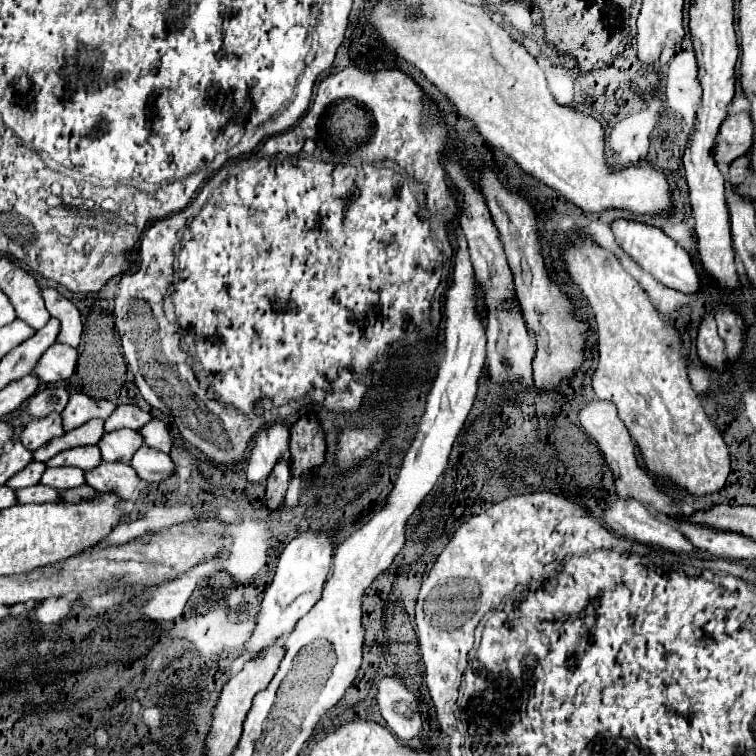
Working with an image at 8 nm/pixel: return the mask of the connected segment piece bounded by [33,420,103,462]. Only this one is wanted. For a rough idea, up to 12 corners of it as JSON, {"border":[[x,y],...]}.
{"border":[[91,420],[33,452],[33,460],[91,446],[103,436],[103,420]]}

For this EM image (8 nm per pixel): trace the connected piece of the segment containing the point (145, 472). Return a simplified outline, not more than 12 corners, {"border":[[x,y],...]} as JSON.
{"border":[[149,446],[129,466],[145,482],[167,480],[175,464]]}

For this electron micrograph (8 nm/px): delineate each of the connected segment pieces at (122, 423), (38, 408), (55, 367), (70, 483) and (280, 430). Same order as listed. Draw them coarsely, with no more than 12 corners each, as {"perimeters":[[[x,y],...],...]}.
{"perimeters":[[[121,404],[105,420],[105,432],[139,430],[153,416],[133,404]],[[45,388],[27,402],[33,418],[63,412],[69,394],[63,388]],[[53,344],[33,372],[45,384],[67,380],[77,350]],[[47,468],[39,484],[55,490],[83,486],[79,468]],[[275,422],[259,432],[247,480],[267,480],[289,450],[289,428]]]}

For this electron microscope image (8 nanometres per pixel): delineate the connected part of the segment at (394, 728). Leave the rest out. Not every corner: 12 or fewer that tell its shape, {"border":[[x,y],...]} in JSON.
{"border":[[397,678],[377,688],[389,730],[401,740],[419,738],[417,698]]}

